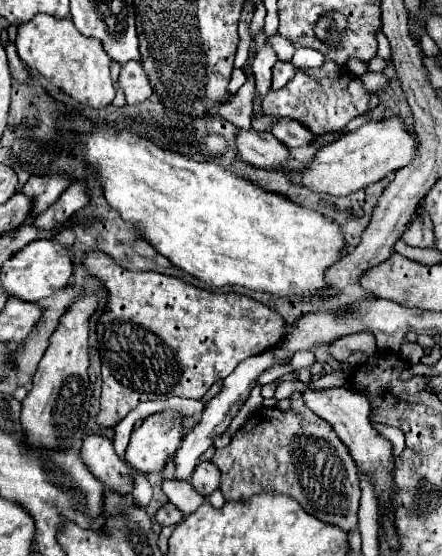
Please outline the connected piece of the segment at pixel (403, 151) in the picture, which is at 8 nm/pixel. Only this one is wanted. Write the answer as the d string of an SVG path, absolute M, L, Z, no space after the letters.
M399 118L369 122L357 130L341 134L337 140L319 146L311 164L299 172L289 172L287 178L311 192L329 194L329 196L349 196L355 190L361 190L387 174L407 166L417 154L415 134L409 134Z

